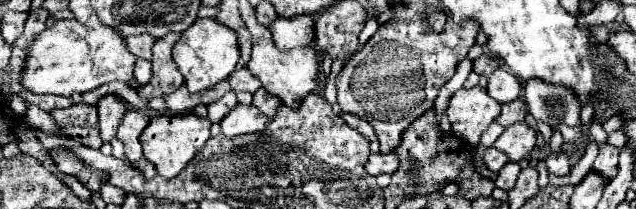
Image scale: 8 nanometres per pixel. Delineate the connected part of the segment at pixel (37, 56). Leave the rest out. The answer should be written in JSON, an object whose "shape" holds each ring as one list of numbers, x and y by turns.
{"shape":[[90,18,86,24,72,20,54,20,50,28,40,32,34,44,26,50,22,86,34,94,58,94,72,96,74,92,90,92,112,80,130,84,134,80,136,56,128,50,120,30,104,26,98,18]]}

